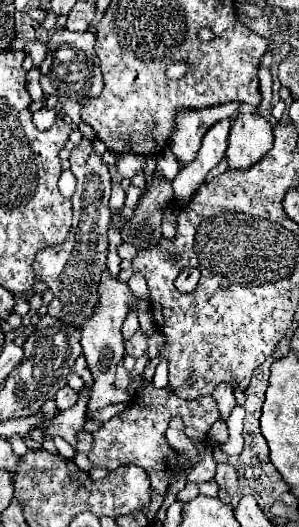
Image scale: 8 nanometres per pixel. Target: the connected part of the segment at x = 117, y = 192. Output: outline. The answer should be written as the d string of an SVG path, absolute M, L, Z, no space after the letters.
M112 180L112 196L110 196L110 208L116 210L124 206L124 188L120 186L120 182L114 182Z

